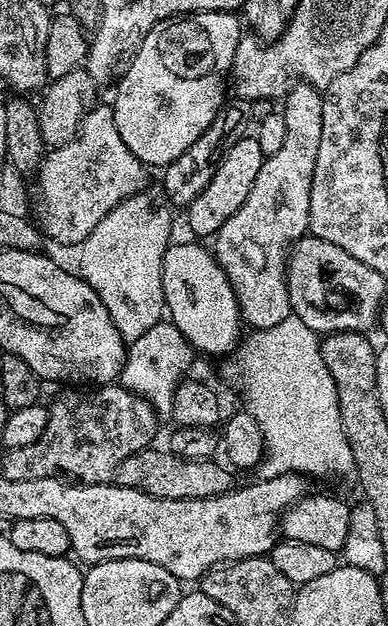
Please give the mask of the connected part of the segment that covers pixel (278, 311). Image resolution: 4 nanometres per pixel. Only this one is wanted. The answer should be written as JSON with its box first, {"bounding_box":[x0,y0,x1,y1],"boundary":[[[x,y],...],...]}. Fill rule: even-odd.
{"bounding_box":[213,82,323,330],"boundary":[[[295,82],[287,89],[287,95],[281,100],[281,111],[285,118],[285,142],[281,145],[281,150],[277,154],[266,157],[261,166],[261,171],[257,173],[257,179],[253,182],[253,187],[249,189],[245,203],[241,205],[241,210],[221,226],[221,230],[216,232],[213,237],[213,251],[215,260],[225,270],[225,278],[229,278],[229,286],[233,286],[233,294],[239,303],[239,314],[244,325],[252,324],[250,327],[255,330],[262,330],[269,326],[277,326],[277,322],[285,322],[285,318],[292,315],[291,303],[289,302],[289,290],[287,289],[287,261],[289,259],[289,249],[293,243],[293,238],[308,235],[311,219],[309,218],[309,198],[313,190],[313,170],[317,166],[317,150],[321,150],[321,114],[323,113],[323,92],[314,84],[306,82]]]}

